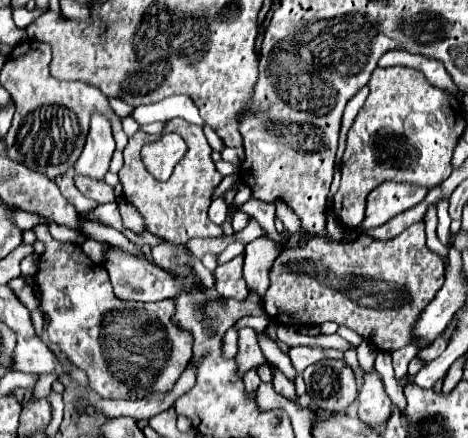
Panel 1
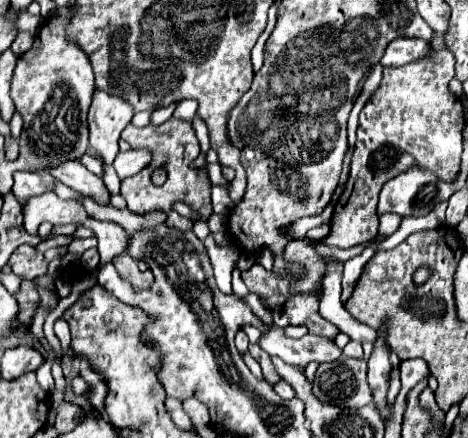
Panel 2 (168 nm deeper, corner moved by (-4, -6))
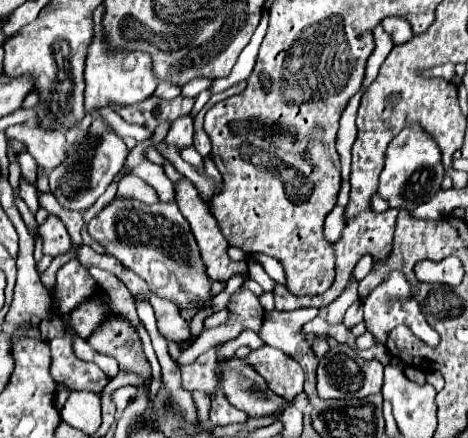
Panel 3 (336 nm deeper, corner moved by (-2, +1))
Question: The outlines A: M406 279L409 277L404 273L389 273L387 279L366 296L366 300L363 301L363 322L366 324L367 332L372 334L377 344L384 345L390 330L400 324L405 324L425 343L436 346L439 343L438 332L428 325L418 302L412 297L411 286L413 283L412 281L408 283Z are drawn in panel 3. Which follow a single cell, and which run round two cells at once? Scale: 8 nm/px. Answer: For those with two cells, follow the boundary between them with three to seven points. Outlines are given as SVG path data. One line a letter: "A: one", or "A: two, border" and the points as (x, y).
A: one

